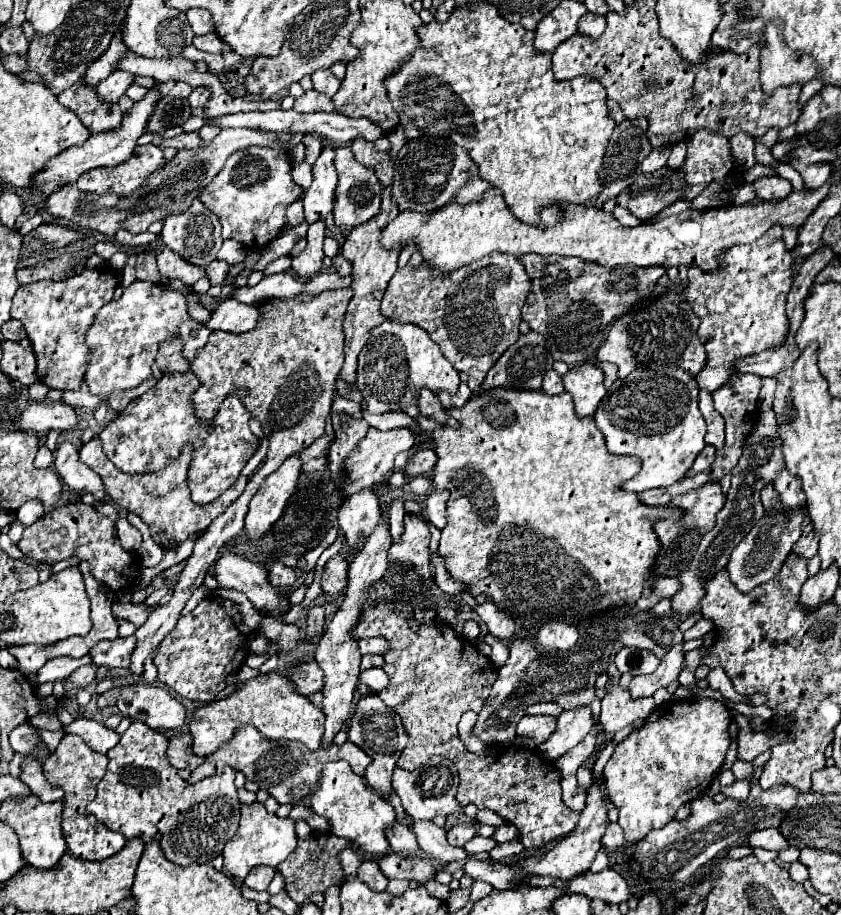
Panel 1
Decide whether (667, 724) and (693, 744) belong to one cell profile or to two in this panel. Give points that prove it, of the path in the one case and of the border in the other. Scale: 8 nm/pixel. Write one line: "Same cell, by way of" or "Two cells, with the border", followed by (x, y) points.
Same cell, by way of (691, 750)

